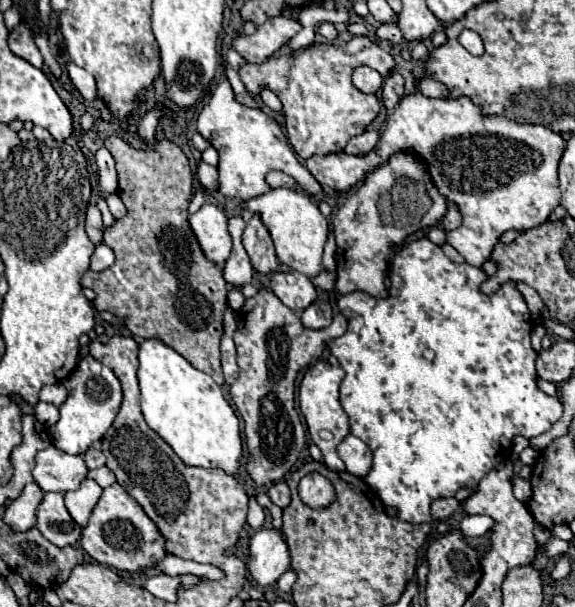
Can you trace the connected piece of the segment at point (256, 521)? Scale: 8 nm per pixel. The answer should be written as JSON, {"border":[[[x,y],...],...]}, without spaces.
{"border":[[[252,496],[250,498],[250,512],[248,512],[248,524],[254,528],[254,530],[258,530],[258,528],[262,528],[262,524],[264,524],[264,510],[262,510],[262,506],[256,502],[256,496]]]}

